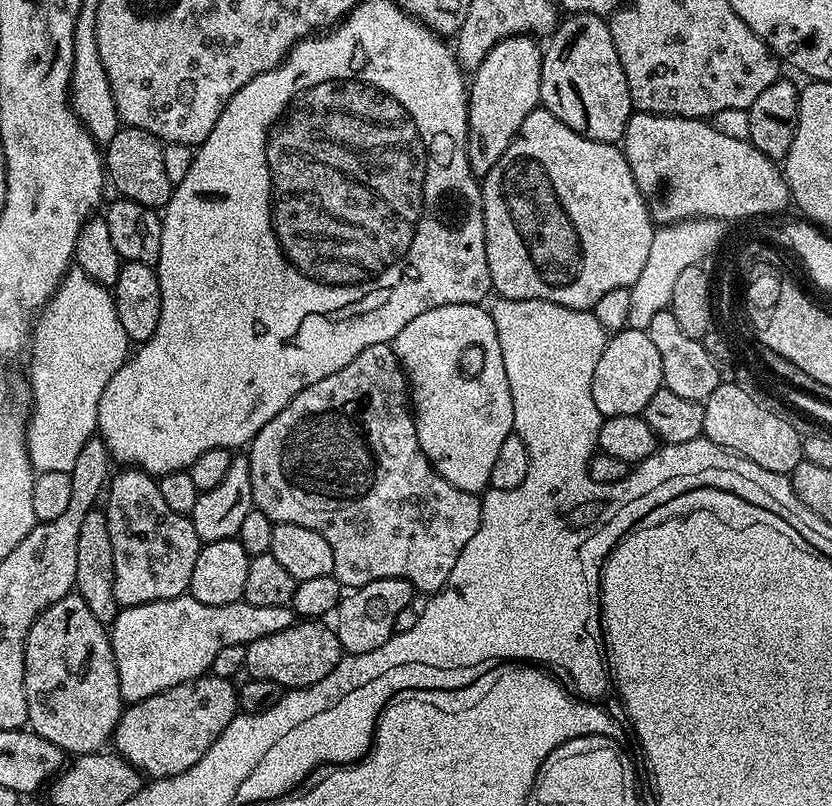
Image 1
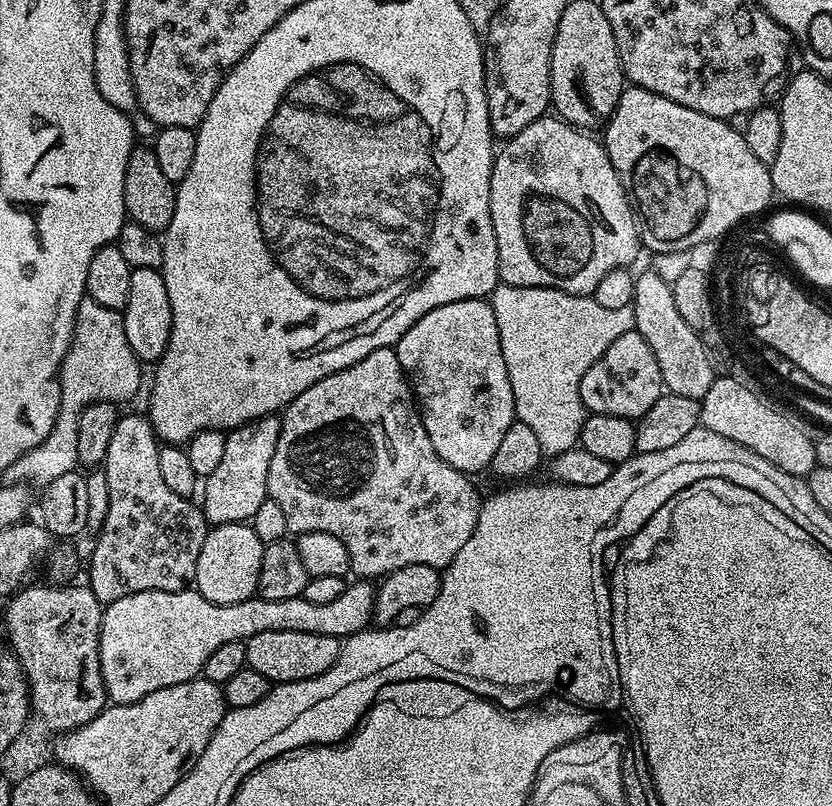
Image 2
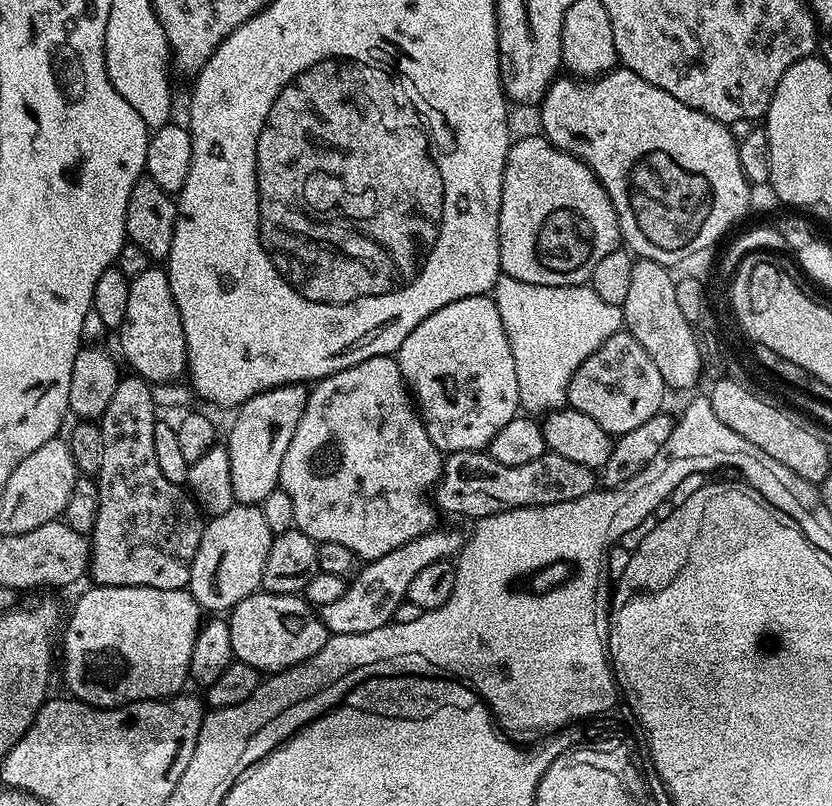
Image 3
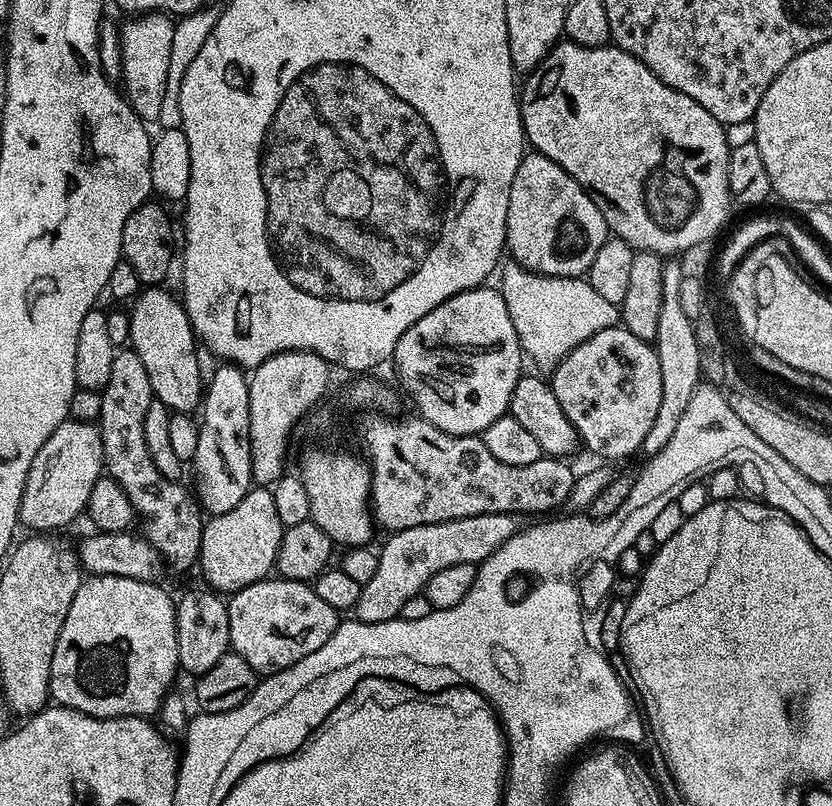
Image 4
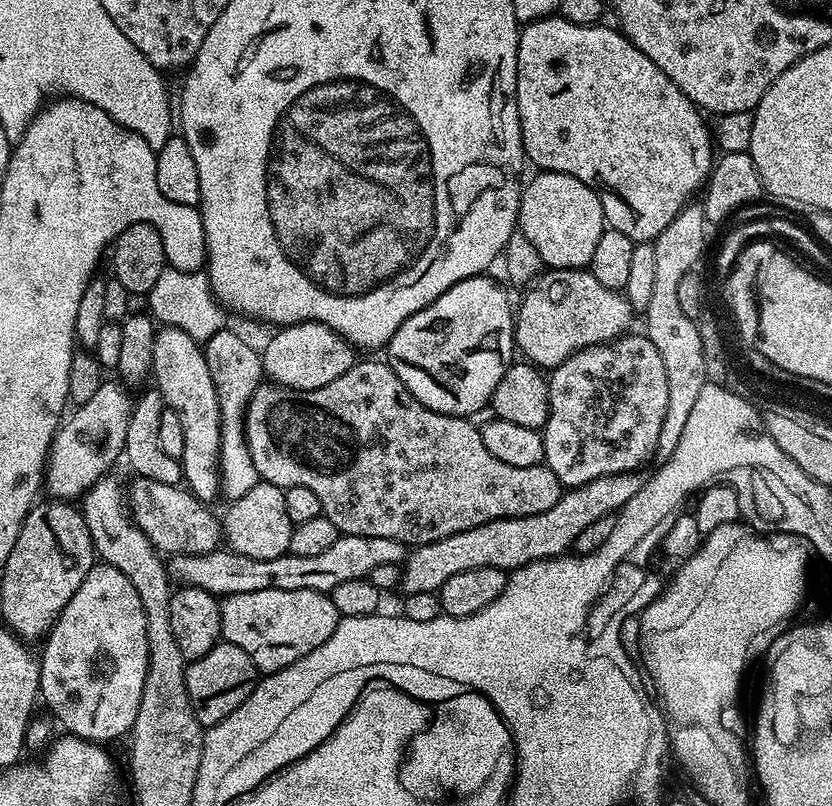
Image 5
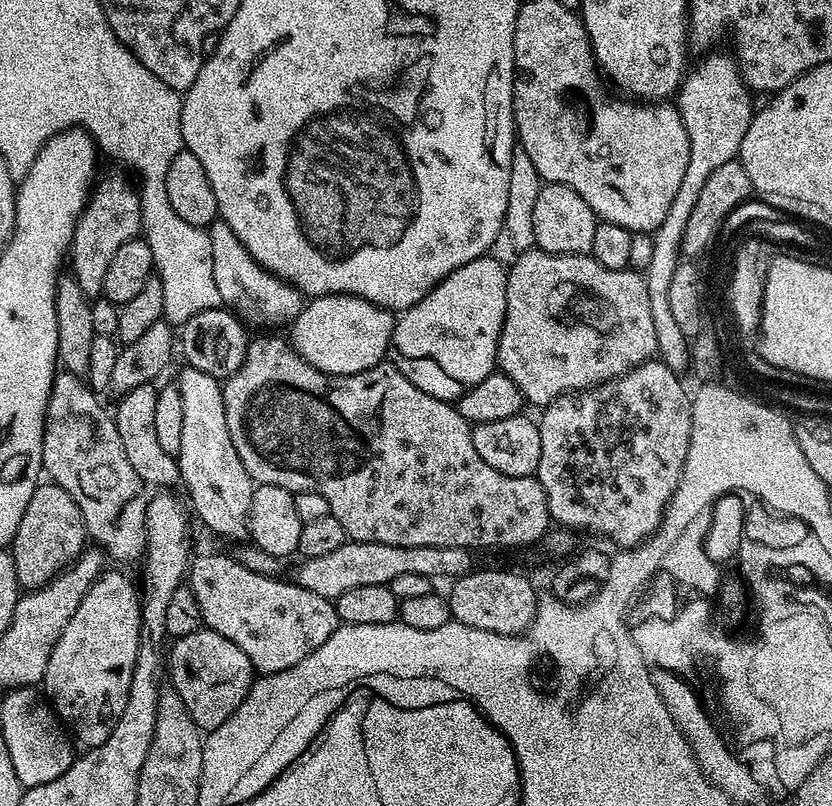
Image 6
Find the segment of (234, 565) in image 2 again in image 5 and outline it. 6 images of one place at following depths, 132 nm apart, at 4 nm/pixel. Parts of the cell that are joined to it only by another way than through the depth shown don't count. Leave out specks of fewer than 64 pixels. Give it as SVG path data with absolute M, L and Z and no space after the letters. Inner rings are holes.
M260 482L227 507L228 513L222 516L222 540L231 551L246 554L246 558L278 558L288 551L294 526L286 514L283 488Z

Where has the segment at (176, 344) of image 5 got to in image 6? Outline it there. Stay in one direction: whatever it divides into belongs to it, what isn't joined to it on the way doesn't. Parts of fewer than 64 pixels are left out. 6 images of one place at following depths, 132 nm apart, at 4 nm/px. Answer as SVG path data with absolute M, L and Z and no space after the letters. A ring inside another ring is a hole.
M189 366L182 368L174 377L178 394L182 394L179 483L184 484L188 491L187 499L195 519L197 516L216 536L225 536L228 540L245 539L254 481L246 466L242 466L242 458L238 458L234 442L230 442L230 430L226 430L226 406L221 381L202 370Z

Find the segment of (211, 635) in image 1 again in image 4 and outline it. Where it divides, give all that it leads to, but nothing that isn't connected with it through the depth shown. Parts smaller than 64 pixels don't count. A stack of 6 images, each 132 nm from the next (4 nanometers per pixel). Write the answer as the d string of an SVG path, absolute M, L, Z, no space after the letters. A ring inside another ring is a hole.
M511 512L506 514L478 514L470 518L458 518L450 522L410 526L401 532L391 533L387 537L388 541L385 542L384 548L379 549L378 574L374 574L374 578L370 578L370 582L360 585L358 602L354 609L355 619L367 624L377 624L378 622L397 619L402 606L406 606L406 602L410 598L421 595L426 582L430 582L430 578L434 578L434 574L438 574L438 570L446 570L446 566L462 566L463 564L478 566L486 558L490 558L490 554L494 554L494 550L498 550L498 546L502 546L502 542L506 542L517 532L518 523L516 524L516 520L517 517ZM88 576L81 579L78 594L74 594L74 602L70 602L70 611L66 613L66 622L62 622L62 634L58 634L58 642L54 646L54 658L50 662L51 699L61 708L73 708L98 718L114 718L115 716L142 716L152 718L160 711L164 699L173 691L172 679L181 671L178 658L178 630L176 629L176 600L168 597L168 592L159 583L151 584L134 578L121 576Z

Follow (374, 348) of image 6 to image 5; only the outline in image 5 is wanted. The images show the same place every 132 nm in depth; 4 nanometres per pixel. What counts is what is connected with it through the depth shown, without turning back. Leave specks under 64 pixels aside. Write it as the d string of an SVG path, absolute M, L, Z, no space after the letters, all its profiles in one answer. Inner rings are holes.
M311 320L305 324L289 324L281 327L275 333L267 346L263 357L263 375L273 384L280 384L283 388L305 388L306 390L318 390L318 386L326 386L334 382L346 370L350 370L358 362L358 352L349 344L343 336L337 336L336 331L330 326Z

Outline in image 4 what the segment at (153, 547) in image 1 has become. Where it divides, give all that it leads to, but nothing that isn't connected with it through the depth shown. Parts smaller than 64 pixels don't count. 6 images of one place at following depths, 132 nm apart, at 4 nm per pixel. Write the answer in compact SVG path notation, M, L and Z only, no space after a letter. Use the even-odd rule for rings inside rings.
M117 351L114 367L110 370L110 382L106 382L100 397L102 410L98 427L104 447L107 475L113 476L122 486L137 517L143 520L144 516L142 536L160 551L165 565L169 569L188 568L191 564L193 567L200 558L206 520L196 496L188 488L184 489L183 483L167 480L158 470L158 466L154 466L150 450L146 450L144 423L146 410L150 410L154 397L150 386L150 374L146 374L146 366L142 366L142 358L136 352Z

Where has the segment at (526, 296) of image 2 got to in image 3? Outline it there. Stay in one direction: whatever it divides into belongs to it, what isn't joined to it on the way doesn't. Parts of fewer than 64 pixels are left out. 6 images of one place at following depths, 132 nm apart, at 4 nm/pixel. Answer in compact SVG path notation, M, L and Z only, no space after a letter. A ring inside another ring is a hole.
M502 274L496 279L496 286L490 295L498 306L498 314L502 314L502 326L514 354L514 370L518 370L520 406L528 414L544 414L565 407L570 378L578 366L582 366L582 362L586 362L586 358L590 358L590 354L594 354L606 338L624 328L623 307L598 298L591 286L534 286Z

